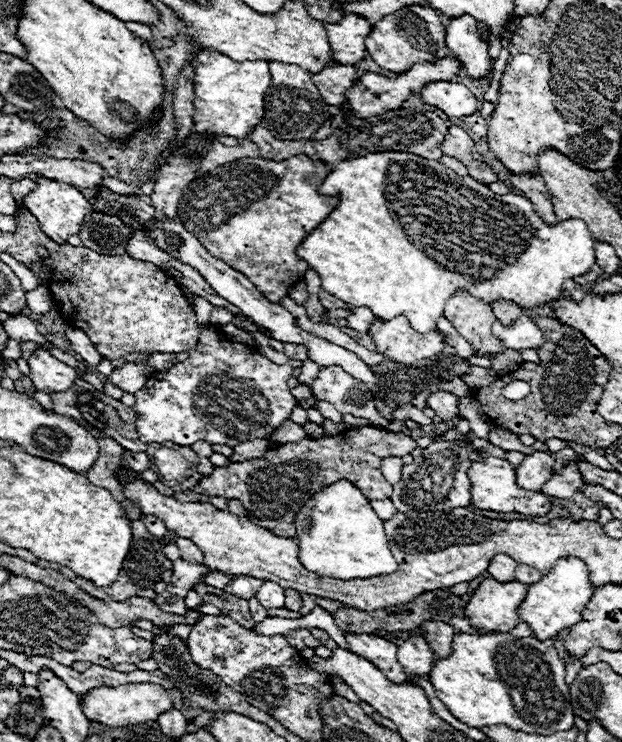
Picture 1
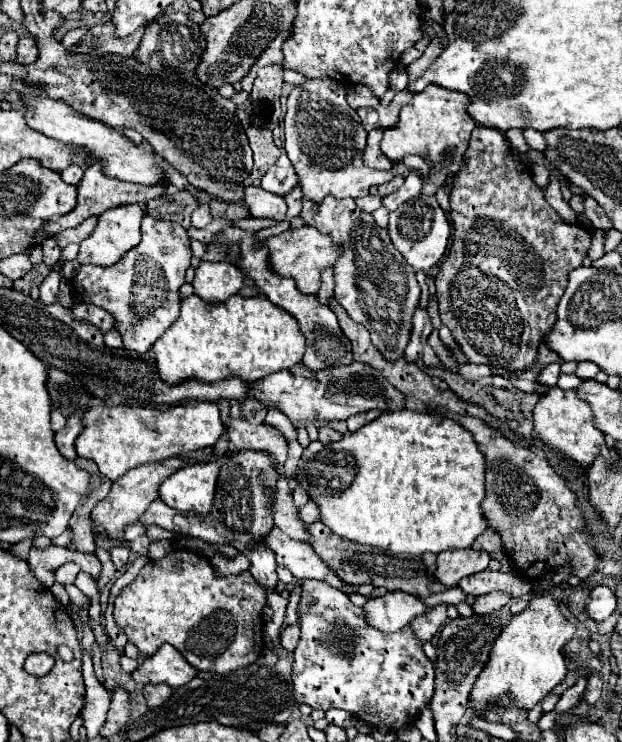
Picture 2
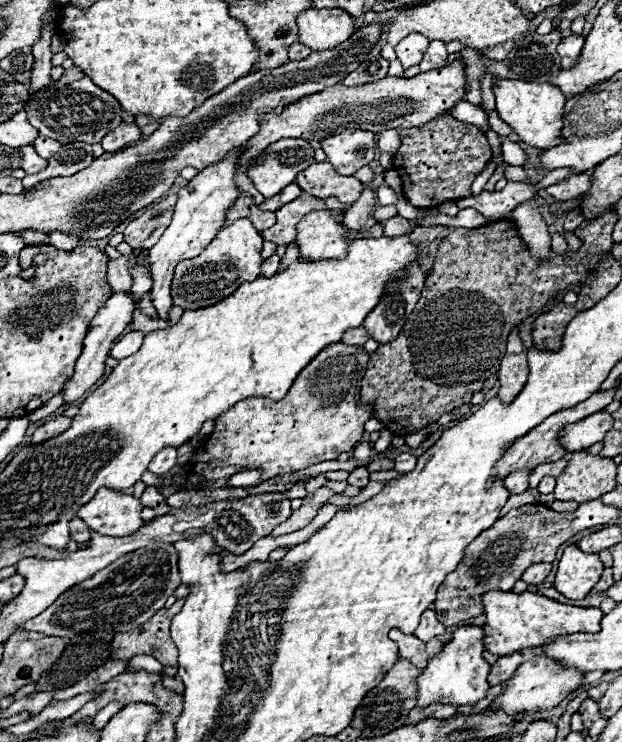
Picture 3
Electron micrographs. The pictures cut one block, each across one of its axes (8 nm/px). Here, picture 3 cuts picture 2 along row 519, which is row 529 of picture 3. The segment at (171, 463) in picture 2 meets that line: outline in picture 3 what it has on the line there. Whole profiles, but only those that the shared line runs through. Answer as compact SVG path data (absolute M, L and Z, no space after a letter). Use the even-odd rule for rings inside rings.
M98 490L92 502L82 506L78 516L86 520L86 524L104 536L132 536L136 534L142 526L142 510L144 506L140 504L138 498L128 496L120 490Z

